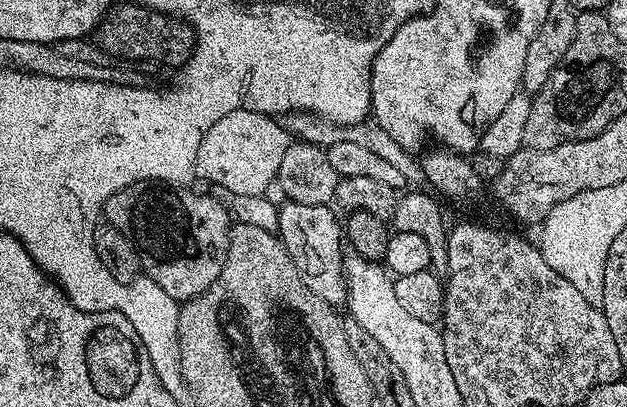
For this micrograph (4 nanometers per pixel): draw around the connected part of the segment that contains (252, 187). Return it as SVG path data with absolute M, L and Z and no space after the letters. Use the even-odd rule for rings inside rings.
M234 111L225 113L197 145L194 174L204 179L204 184L223 185L227 195L263 195L269 181L278 176L281 157L293 142L278 118L259 111Z

